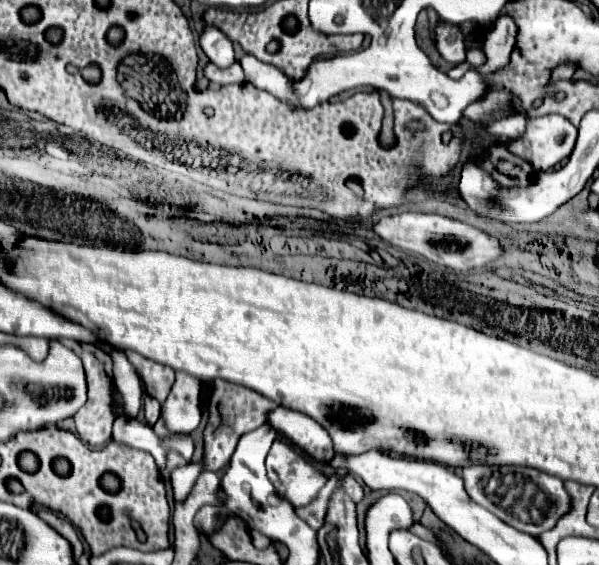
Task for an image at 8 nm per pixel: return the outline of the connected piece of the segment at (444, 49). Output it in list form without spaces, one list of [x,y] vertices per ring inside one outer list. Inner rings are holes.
[[[438,21],[438,27],[436,27],[436,45],[438,45],[438,51],[440,55],[458,65],[466,59],[466,47],[464,47],[464,37],[462,33],[458,31],[458,27],[454,27],[452,23],[446,23],[446,21]]]

